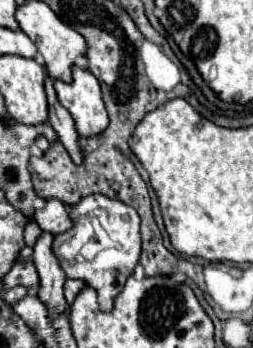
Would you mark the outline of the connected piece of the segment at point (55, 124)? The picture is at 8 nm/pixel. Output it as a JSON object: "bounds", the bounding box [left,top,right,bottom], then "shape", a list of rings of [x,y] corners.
{"bounds":[46,77,82,163],"shape":[[[50,77],[46,79],[46,95],[48,95],[48,111],[50,111],[48,121],[50,121],[52,129],[58,133],[58,137],[60,137],[62,145],[66,147],[66,151],[70,153],[70,157],[76,163],[82,163],[82,155],[80,155],[80,149],[78,149],[78,133],[76,133],[74,121],[72,121],[70,113],[56,99],[56,91],[52,87]]]}

